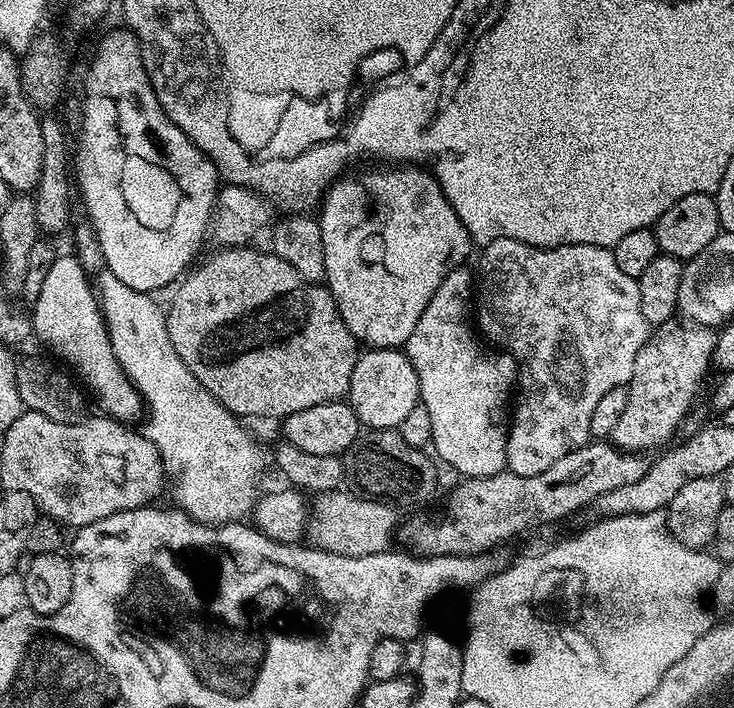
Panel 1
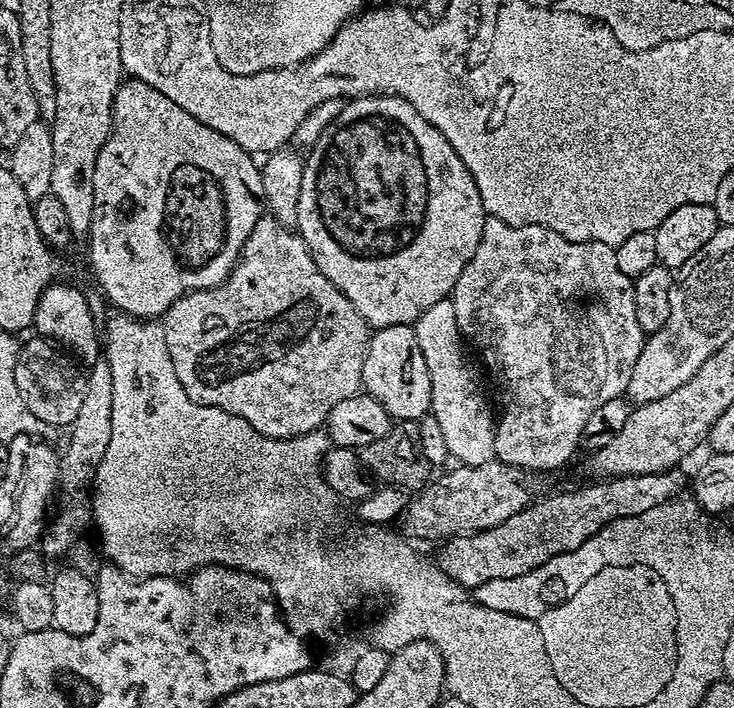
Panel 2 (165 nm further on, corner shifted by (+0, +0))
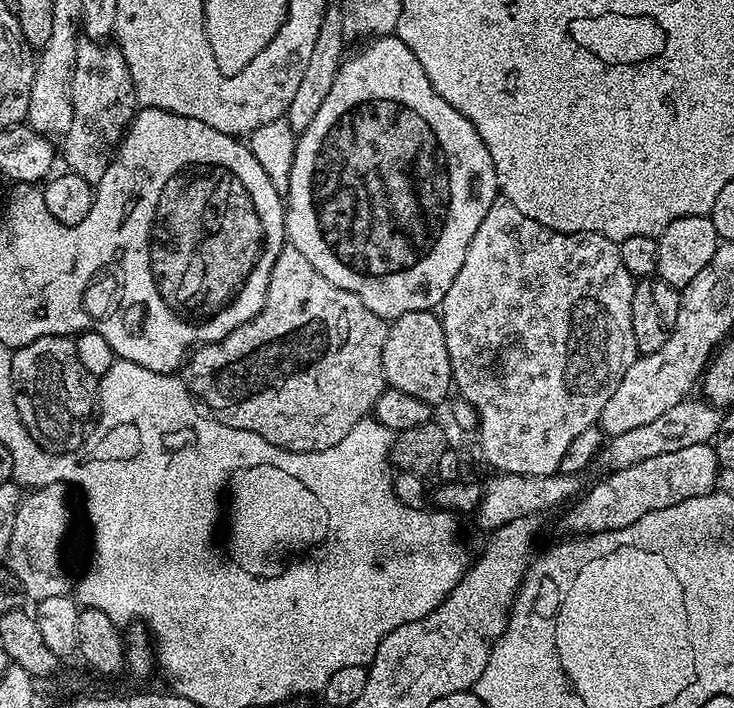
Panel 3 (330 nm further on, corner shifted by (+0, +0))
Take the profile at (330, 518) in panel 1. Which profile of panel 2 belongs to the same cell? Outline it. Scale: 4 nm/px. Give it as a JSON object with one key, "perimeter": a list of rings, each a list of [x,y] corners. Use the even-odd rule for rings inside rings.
{"perimeter":[[[493,458],[482,466],[452,466],[441,480],[433,479],[409,499],[398,524],[405,537],[443,542],[455,536],[478,534],[506,522],[510,514],[518,514],[530,502],[525,469],[515,468]]]}

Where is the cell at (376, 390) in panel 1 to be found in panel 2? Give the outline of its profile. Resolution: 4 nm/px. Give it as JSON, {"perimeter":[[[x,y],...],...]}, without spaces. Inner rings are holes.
{"perimeter":[[[413,325],[386,326],[371,333],[366,362],[362,366],[362,388],[367,395],[386,406],[393,421],[419,422],[429,415],[432,407],[430,370],[426,370],[426,358],[422,358]]]}

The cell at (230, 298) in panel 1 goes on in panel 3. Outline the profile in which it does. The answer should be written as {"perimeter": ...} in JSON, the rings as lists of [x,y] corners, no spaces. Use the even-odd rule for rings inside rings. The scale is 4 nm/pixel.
{"perimeter":[[[286,246],[278,254],[278,258],[270,270],[270,286],[266,290],[266,302],[260,313],[250,322],[246,322],[235,328],[230,334],[226,334],[226,338],[213,344],[199,345],[191,353],[186,364],[188,391],[215,419],[220,420],[226,426],[234,426],[238,430],[250,430],[254,434],[266,438],[266,442],[270,442],[274,446],[291,452],[330,450],[330,446],[342,442],[342,438],[346,438],[346,434],[350,434],[350,430],[354,430],[354,426],[358,426],[358,422],[365,419],[375,409],[378,398],[385,390],[382,346],[386,346],[387,333],[388,324],[384,317],[374,314],[374,310],[370,310],[370,306],[366,306],[362,302],[362,298],[358,298],[354,294],[350,294],[350,290],[342,290],[338,286],[334,286],[334,282],[322,278],[322,274],[318,274],[318,270],[314,270],[314,266],[310,266],[310,262],[306,262],[306,258],[302,258],[302,254],[297,248]]]}

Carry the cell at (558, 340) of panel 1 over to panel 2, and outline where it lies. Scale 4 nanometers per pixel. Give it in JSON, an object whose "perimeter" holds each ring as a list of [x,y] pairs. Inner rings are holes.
{"perimeter":[[[488,216],[482,226],[478,250],[474,250],[462,274],[458,274],[458,282],[452,288],[450,299],[461,336],[473,349],[476,347],[480,351],[485,364],[483,367],[492,371],[492,376],[500,387],[500,408],[498,404],[494,438],[495,459],[515,468],[533,468],[536,472],[548,472],[551,468],[562,467],[580,448],[580,435],[582,426],[586,426],[586,418],[590,418],[590,414],[594,414],[594,410],[598,410],[602,402],[610,402],[610,398],[618,398],[627,393],[630,370],[634,370],[634,362],[638,362],[638,354],[646,339],[646,334],[638,326],[638,314],[634,314],[634,282],[626,274],[622,274],[622,270],[618,270],[616,250],[602,242],[570,242],[562,238],[562,234],[546,226],[510,226],[502,222],[502,218]]]}

